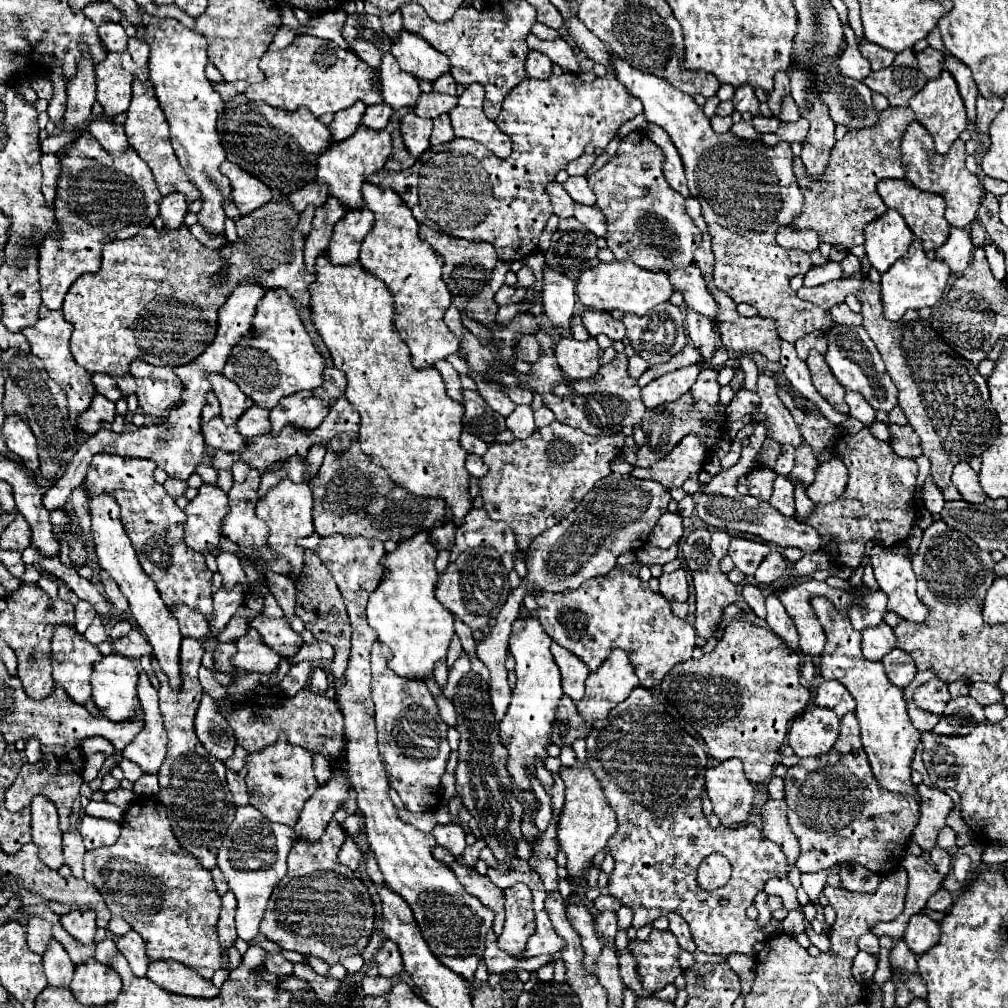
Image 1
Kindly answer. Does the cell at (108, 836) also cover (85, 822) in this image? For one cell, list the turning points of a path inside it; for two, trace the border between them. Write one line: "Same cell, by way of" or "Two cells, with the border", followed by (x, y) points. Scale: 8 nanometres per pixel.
Same cell, by way of (97, 828)

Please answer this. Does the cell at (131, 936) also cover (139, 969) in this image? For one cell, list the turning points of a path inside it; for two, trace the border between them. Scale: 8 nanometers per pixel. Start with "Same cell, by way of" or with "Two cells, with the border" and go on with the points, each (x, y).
Same cell, by way of (137, 939), (140, 962)

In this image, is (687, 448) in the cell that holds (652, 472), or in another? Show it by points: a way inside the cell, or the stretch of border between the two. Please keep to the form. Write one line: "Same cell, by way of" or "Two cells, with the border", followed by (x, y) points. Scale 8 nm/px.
Same cell, by way of (673, 466)

